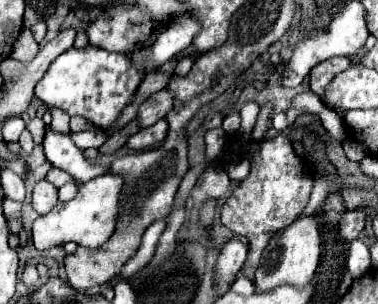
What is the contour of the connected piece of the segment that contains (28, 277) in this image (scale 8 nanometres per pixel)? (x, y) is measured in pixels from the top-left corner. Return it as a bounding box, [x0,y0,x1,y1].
[21,265,39,287]

